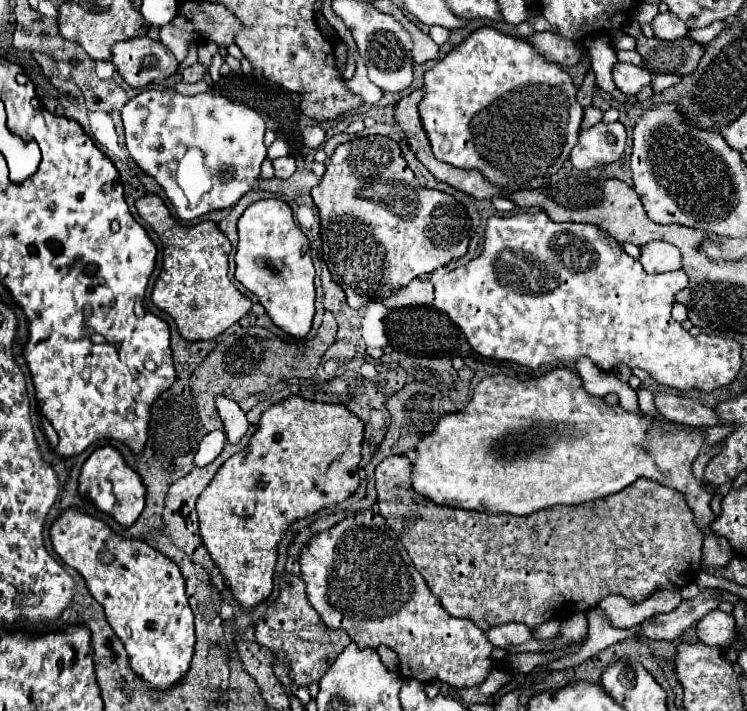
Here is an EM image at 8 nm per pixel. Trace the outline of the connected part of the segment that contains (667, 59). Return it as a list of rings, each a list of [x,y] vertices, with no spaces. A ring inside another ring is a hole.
[[[635,19],[631,25],[623,27],[623,31],[637,39],[637,53],[643,57],[645,69],[653,75],[689,75],[695,71],[703,55],[703,45],[697,45],[687,37],[675,41],[661,41],[655,37],[647,39]]]

